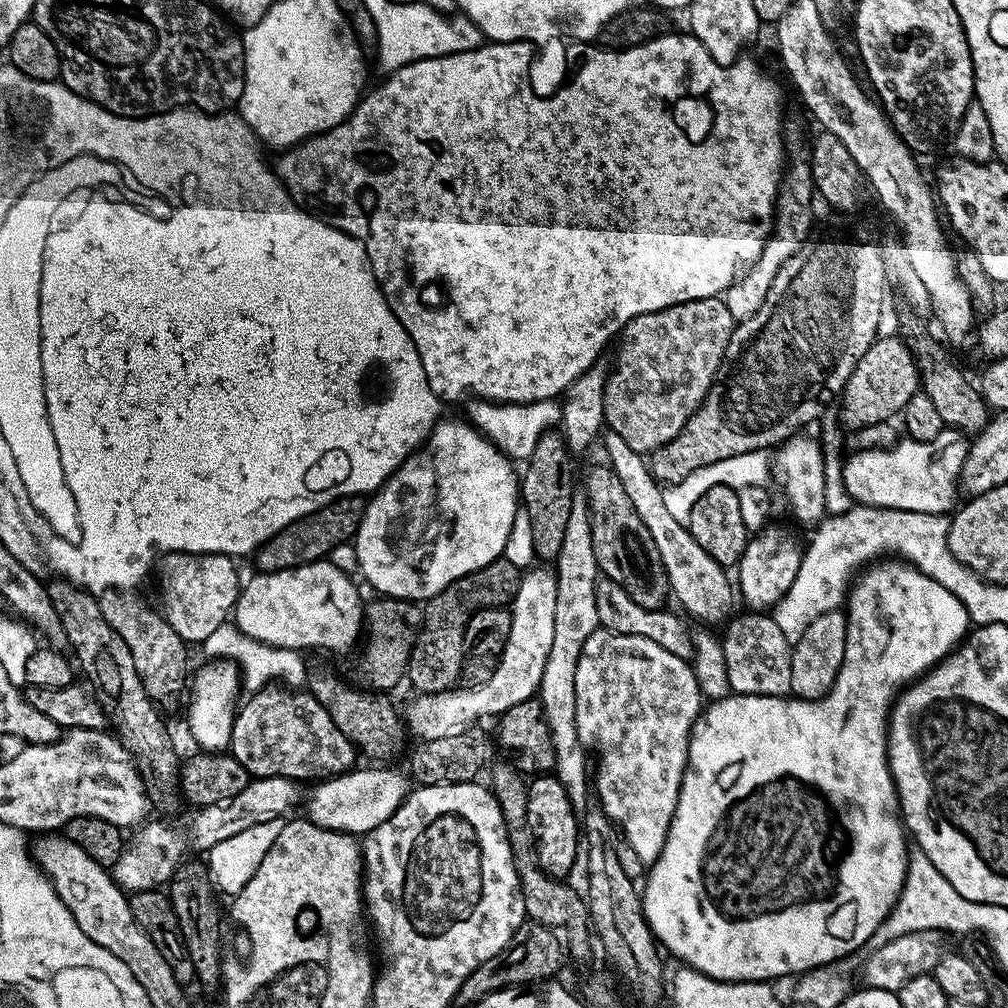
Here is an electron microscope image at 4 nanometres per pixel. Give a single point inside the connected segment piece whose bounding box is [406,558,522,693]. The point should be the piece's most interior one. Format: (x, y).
(437, 657)

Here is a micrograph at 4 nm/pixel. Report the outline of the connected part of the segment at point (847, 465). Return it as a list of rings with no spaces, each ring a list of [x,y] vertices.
[[[943,428],[939,434],[932,441],[916,441],[909,438],[902,439],[901,444],[896,444],[893,448],[864,448],[861,452],[856,452],[852,457],[843,461],[843,482],[845,490],[849,497],[856,504],[873,504],[875,508],[902,508],[904,510],[910,510],[916,513],[934,513],[936,515],[945,515],[949,513],[949,510],[954,502],[954,494],[957,495],[958,486],[957,480],[961,470],[961,466],[964,464],[965,456],[968,453],[969,441],[963,436],[963,433],[956,431],[956,429]]]

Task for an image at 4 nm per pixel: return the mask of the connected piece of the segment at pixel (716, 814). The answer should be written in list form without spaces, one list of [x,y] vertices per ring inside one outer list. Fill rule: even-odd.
[[[891,558],[885,564],[873,563],[873,568],[865,567],[864,573],[860,576],[860,581],[851,585],[850,591],[846,596],[846,615],[848,618],[848,629],[846,630],[846,650],[844,651],[844,660],[840,663],[838,674],[834,678],[832,688],[826,695],[821,696],[819,700],[802,700],[799,698],[789,698],[788,696],[743,696],[729,694],[713,699],[712,704],[703,709],[700,715],[697,716],[695,724],[692,726],[692,736],[688,740],[688,766],[684,769],[684,777],[682,778],[682,786],[678,794],[678,806],[674,810],[674,818],[668,827],[666,834],[666,842],[662,846],[662,850],[658,854],[656,861],[647,869],[648,881],[645,882],[644,888],[642,884],[642,903],[644,905],[644,916],[648,919],[648,927],[652,930],[652,935],[661,945],[663,943],[674,955],[680,959],[689,968],[695,968],[702,975],[708,976],[710,979],[718,981],[747,981],[747,982],[775,982],[779,976],[792,976],[811,972],[814,968],[823,968],[825,966],[835,965],[836,960],[840,960],[843,956],[848,956],[851,952],[861,951],[865,947],[860,940],[860,924],[868,924],[868,922],[883,922],[892,911],[896,904],[896,899],[900,896],[900,890],[904,885],[904,871],[908,868],[908,853],[909,849],[904,848],[904,836],[906,840],[906,829],[902,823],[901,817],[898,815],[898,797],[896,795],[896,785],[892,782],[892,772],[888,769],[888,745],[886,743],[886,725],[888,722],[888,714],[892,707],[894,697],[907,685],[909,682],[922,676],[928,669],[939,664],[953,648],[959,645],[964,639],[970,628],[968,611],[962,606],[962,602],[958,598],[954,598],[954,594],[950,590],[946,590],[946,586],[942,586],[938,582],[934,582],[934,578],[930,578],[926,574],[919,572],[917,568],[907,562],[901,562],[899,559]],[[860,668],[864,668],[866,672],[872,672],[872,678],[876,680],[878,688],[870,694],[870,698],[866,700],[866,704],[860,708]]]

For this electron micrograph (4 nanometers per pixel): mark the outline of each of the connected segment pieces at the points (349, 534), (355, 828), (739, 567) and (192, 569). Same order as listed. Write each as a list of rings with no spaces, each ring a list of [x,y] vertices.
[[[363,495],[341,496],[333,504],[319,508],[317,512],[312,512],[301,520],[295,520],[290,526],[271,536],[261,548],[256,549],[254,561],[256,560],[257,569],[260,572],[281,572],[325,559],[340,544],[347,544],[355,537],[356,529],[364,517],[365,507]]]
[[[392,766],[353,767],[341,772],[339,776],[317,783],[308,796],[307,819],[326,830],[347,832],[349,834],[367,834],[375,832],[390,814],[398,810],[405,796],[410,791],[410,780],[407,775],[395,772]]]
[[[765,526],[749,539],[744,552],[735,565],[734,580],[738,585],[739,595],[744,595],[747,607],[752,610],[768,610],[788,591],[794,582],[800,565],[802,544],[799,544],[784,528]]]
[[[170,552],[159,557],[160,596],[164,599],[162,615],[168,625],[189,645],[203,645],[204,640],[208,639],[218,626],[233,615],[236,599],[240,597],[242,587],[242,576],[240,580],[239,574],[236,573],[236,564],[237,561],[231,556],[219,556],[205,552]]]

